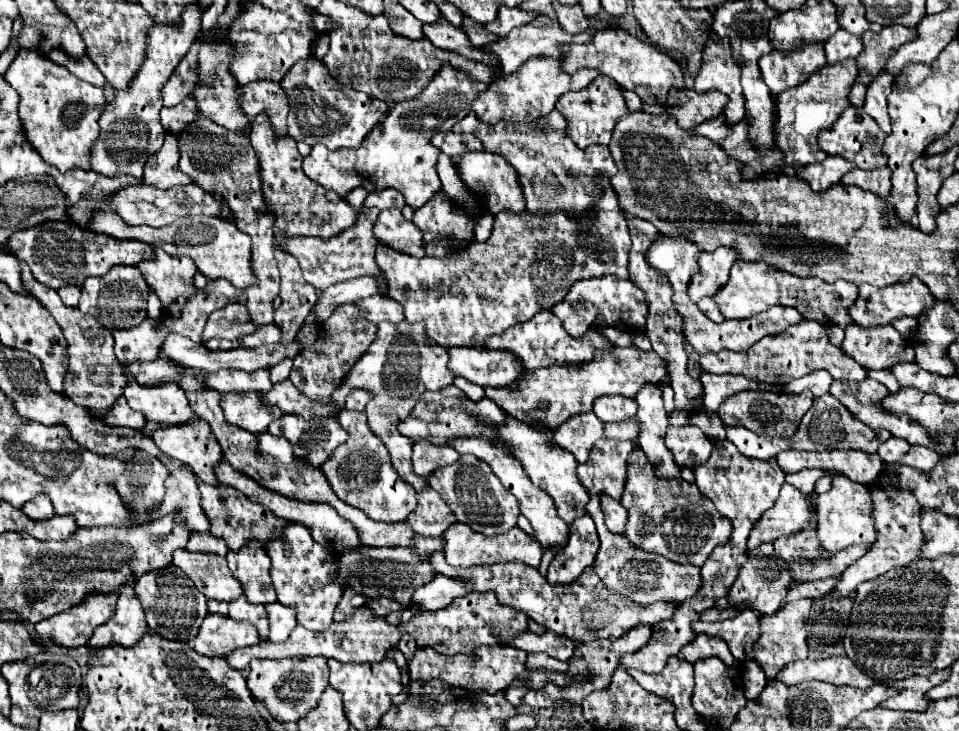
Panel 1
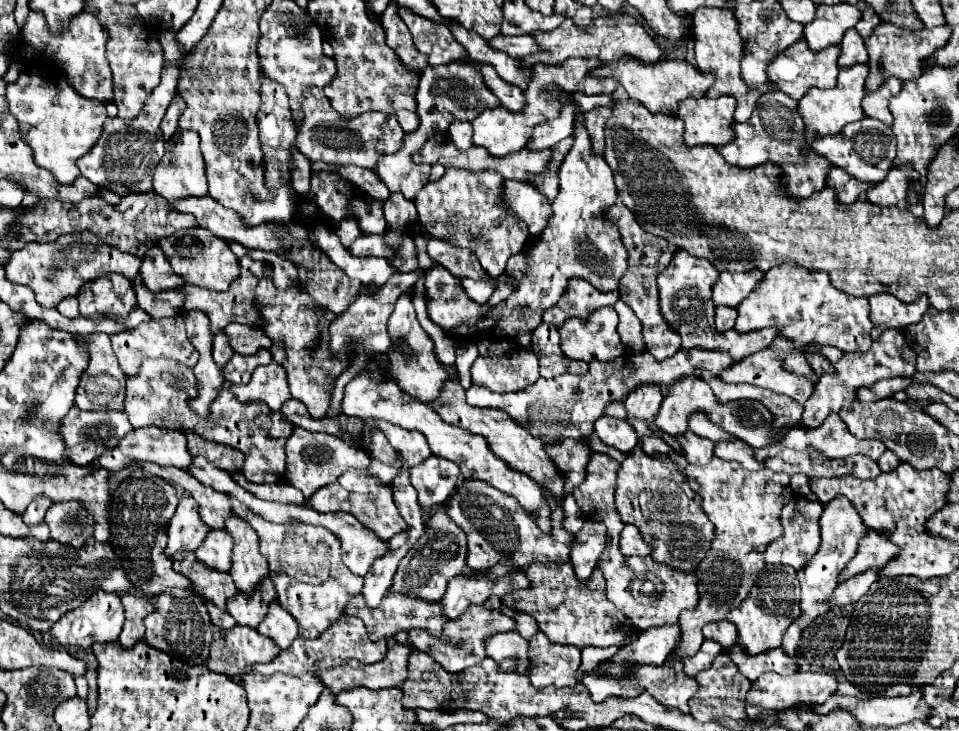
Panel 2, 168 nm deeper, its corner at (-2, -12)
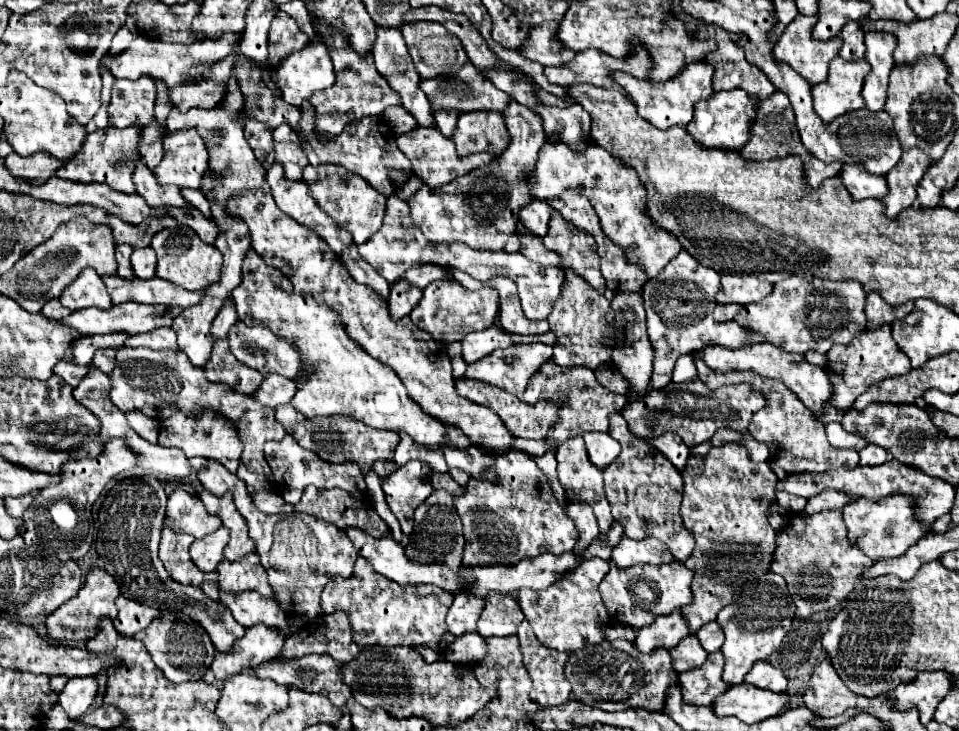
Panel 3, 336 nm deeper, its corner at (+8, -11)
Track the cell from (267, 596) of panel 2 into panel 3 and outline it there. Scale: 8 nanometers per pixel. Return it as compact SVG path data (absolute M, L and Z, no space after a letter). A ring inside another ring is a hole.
M256 552L234 562L222 558L216 572L218 572L218 584L222 590L228 590L228 592L256 590L264 596L272 596L268 574L260 564L260 556Z

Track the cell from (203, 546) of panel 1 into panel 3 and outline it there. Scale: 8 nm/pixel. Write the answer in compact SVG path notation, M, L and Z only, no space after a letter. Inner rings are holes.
M220 526L216 532L194 540L190 546L190 556L192 562L202 570L202 572L214 572L218 562L222 560L224 546L228 544L228 528Z

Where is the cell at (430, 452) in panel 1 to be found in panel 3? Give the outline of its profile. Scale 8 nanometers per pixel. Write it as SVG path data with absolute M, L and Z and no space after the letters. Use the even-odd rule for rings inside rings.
M410 460L410 464L400 466L398 470L390 472L386 478L380 480L382 490L386 494L386 504L392 510L392 514L398 518L402 532L406 536L412 534L412 522L414 522L414 510L430 496L434 490L430 484L422 480L430 468L418 460Z

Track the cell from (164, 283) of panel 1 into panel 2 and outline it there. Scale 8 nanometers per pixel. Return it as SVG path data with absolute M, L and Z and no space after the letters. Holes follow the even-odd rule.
M152 245L152 249L148 249L148 253L144 255L140 277L144 285L154 293L164 289L174 289L176 285L184 285L184 279L178 273L174 273L172 265L168 263L166 255L158 245Z

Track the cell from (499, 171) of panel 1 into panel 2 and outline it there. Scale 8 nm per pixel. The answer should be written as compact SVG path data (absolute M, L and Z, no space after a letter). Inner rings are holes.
M504 181L500 203L508 215L528 225L530 235L536 237L542 233L550 213L550 201L536 187L522 181Z

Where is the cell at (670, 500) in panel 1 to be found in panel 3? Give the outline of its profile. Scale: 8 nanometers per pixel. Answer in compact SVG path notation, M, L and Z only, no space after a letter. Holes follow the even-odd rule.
M620 412L610 414L608 434L622 446L620 456L604 470L604 492L610 502L614 520L618 520L624 526L626 536L632 540L654 536L658 540L670 542L670 552L674 552L674 558L678 562L684 562L694 550L694 538L690 536L690 532L686 532L680 516L680 502L682 502L680 472L656 448L632 436Z

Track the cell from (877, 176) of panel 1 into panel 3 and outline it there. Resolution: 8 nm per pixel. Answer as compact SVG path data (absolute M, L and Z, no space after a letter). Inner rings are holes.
M918 148L906 150L902 154L896 168L892 168L886 176L886 180L890 180L890 196L884 196L882 202L886 204L888 218L896 220L902 210L912 206L916 198L916 186L930 164L932 164L930 156L926 156Z

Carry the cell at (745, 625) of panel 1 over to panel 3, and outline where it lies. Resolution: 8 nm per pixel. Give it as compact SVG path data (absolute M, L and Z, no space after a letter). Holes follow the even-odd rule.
M760 660L758 664L754 664L754 668L748 674L748 684L764 688L764 690L772 690L772 692L786 692L788 680L782 674L780 668L774 668L772 664L768 664L766 660Z

